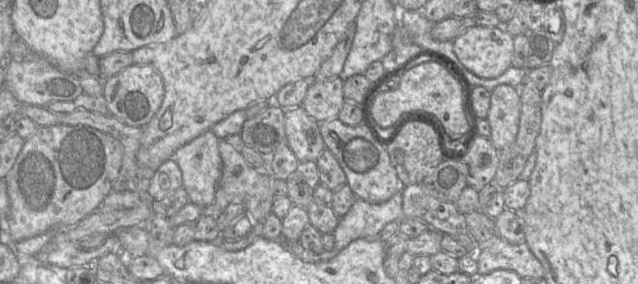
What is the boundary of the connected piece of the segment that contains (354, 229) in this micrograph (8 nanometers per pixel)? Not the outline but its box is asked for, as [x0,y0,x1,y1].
[281,189,403,262]

